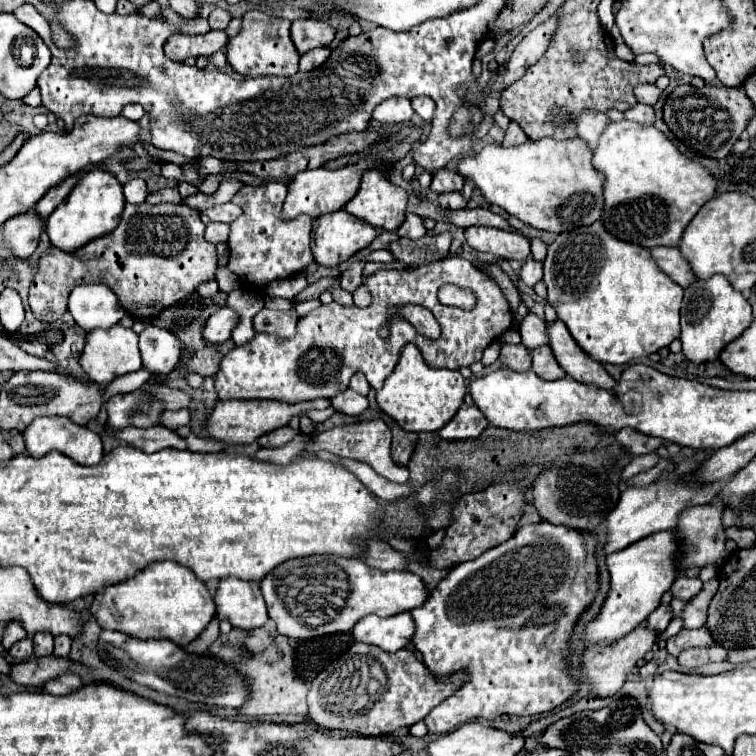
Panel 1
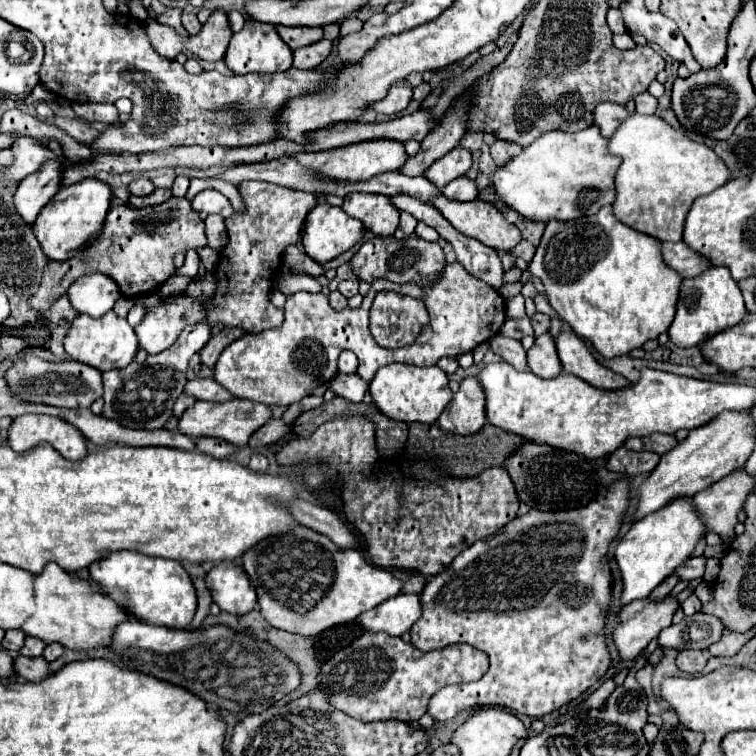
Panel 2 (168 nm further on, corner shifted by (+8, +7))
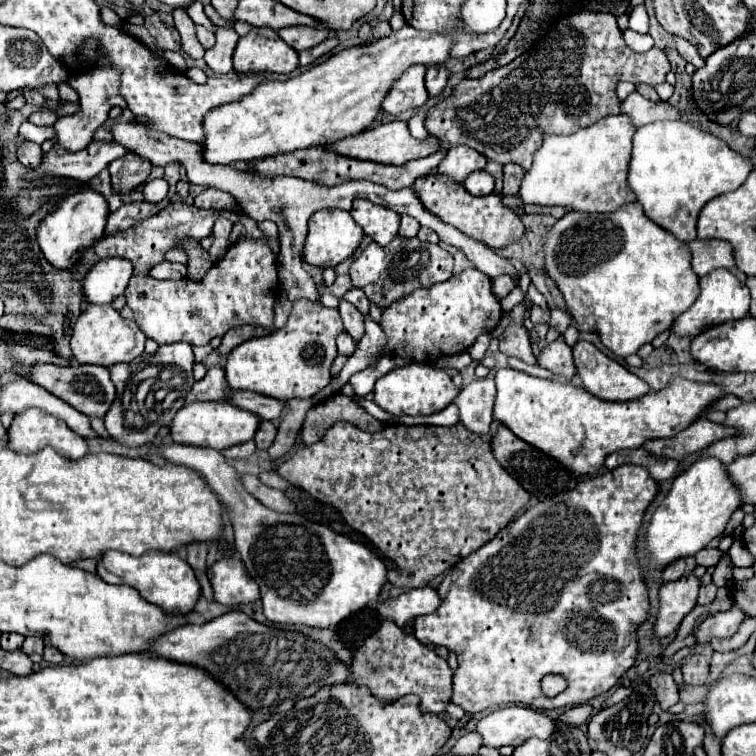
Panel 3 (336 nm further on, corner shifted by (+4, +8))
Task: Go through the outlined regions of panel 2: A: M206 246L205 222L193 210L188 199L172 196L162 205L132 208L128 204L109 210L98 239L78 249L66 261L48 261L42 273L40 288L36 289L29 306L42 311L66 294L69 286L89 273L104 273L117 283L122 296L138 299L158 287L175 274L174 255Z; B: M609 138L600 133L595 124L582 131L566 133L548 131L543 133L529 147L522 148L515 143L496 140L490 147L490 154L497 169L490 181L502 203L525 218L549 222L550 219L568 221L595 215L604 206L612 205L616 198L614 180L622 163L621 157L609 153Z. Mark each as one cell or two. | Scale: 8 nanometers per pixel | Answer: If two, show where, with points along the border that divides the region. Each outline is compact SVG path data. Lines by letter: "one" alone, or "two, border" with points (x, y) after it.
A: one
B: two, border (522, 148), (517, 155), (497, 168)

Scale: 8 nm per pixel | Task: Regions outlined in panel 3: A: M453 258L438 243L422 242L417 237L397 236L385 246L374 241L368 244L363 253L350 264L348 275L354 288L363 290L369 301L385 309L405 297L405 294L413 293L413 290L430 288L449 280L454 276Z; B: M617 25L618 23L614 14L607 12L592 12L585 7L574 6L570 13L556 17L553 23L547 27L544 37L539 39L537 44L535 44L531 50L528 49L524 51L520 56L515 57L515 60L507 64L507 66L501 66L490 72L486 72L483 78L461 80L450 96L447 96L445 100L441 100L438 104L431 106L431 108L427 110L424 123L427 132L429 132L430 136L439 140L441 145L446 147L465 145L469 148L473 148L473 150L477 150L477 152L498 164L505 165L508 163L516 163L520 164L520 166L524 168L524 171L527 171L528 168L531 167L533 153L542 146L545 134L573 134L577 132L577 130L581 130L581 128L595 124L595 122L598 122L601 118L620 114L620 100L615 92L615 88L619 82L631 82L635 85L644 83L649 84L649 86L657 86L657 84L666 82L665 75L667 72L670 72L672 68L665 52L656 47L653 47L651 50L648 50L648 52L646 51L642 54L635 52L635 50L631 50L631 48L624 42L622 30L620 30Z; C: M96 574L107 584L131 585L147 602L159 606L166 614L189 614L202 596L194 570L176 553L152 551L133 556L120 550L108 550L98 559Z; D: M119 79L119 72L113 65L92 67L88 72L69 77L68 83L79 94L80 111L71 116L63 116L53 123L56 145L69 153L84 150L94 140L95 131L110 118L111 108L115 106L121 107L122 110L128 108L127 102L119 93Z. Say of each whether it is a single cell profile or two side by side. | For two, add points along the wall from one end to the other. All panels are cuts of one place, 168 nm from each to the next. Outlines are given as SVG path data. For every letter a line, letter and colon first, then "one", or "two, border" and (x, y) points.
A: one
B: one
C: one
D: one

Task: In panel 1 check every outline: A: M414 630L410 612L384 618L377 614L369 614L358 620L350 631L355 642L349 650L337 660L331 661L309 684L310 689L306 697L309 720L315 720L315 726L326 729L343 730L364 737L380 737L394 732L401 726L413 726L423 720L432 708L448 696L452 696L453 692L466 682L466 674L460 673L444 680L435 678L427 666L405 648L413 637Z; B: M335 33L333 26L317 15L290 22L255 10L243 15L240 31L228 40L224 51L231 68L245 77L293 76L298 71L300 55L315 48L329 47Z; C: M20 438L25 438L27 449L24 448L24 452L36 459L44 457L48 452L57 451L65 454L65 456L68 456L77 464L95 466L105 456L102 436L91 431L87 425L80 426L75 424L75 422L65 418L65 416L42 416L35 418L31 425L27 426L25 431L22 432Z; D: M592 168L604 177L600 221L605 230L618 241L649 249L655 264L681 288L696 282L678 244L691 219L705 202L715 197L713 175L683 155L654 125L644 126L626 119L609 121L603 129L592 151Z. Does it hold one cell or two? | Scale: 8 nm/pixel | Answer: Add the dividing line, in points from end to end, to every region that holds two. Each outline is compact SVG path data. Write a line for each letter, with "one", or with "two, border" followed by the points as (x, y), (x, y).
A: two, border (355, 641), (375, 645), (387, 651), (404, 648)
B: two, border (292, 22), (289, 29), (290, 38), (299, 55)
C: one
D: two, border (677, 247), (675, 245), (656, 245), (649, 249)

